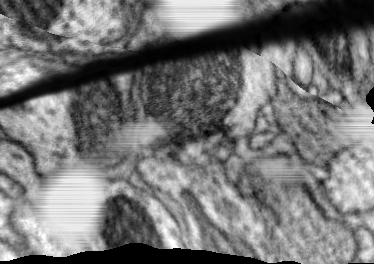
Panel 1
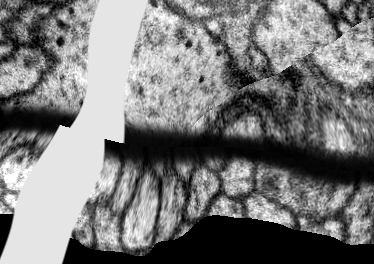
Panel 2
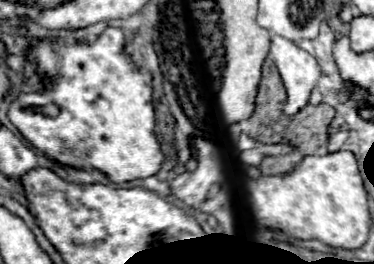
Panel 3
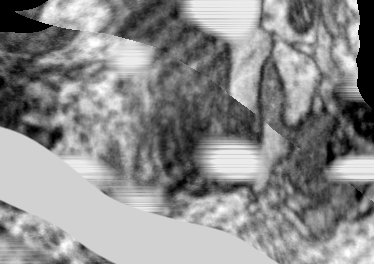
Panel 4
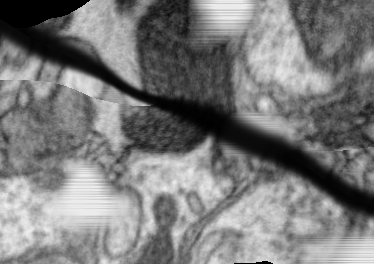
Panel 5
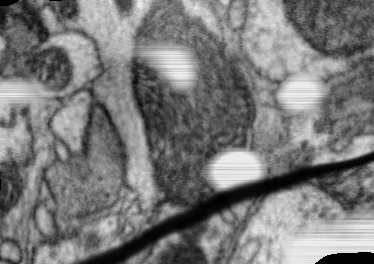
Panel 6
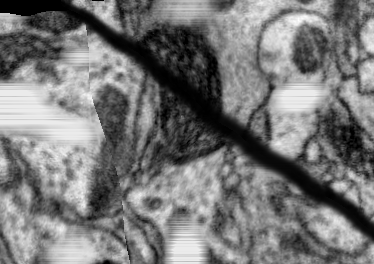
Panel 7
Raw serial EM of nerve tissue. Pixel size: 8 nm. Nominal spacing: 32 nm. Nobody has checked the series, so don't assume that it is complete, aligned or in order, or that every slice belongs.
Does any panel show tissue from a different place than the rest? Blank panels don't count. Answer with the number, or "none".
2

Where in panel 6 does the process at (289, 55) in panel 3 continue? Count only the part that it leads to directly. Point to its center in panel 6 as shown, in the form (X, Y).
(68, 126)

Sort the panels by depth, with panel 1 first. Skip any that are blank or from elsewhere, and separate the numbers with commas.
1, 7, 4, 3, 5, 6

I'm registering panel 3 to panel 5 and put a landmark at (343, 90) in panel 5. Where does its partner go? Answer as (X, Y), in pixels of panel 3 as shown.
(30, 28)

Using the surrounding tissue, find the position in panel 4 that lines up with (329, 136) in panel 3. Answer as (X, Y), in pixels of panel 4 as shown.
(330, 157)

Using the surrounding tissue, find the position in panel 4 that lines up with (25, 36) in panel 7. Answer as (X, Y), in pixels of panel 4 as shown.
(8, 57)

